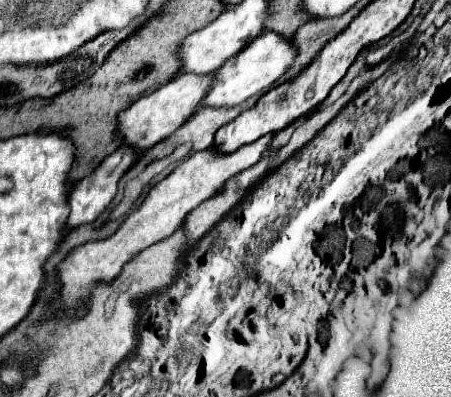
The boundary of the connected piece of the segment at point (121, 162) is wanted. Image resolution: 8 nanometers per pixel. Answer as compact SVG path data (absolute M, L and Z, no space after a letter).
M120 146L118 150L114 150L110 156L106 156L100 166L86 178L78 180L76 184L72 184L70 192L68 192L68 206L70 206L70 214L68 214L68 220L66 220L66 228L76 228L76 226L82 226L82 224L90 224L94 222L102 212L104 208L112 202L112 198L116 196L116 190L118 190L118 180L124 176L124 172L132 166L132 160L136 160L136 150L134 148L128 148L128 146Z

